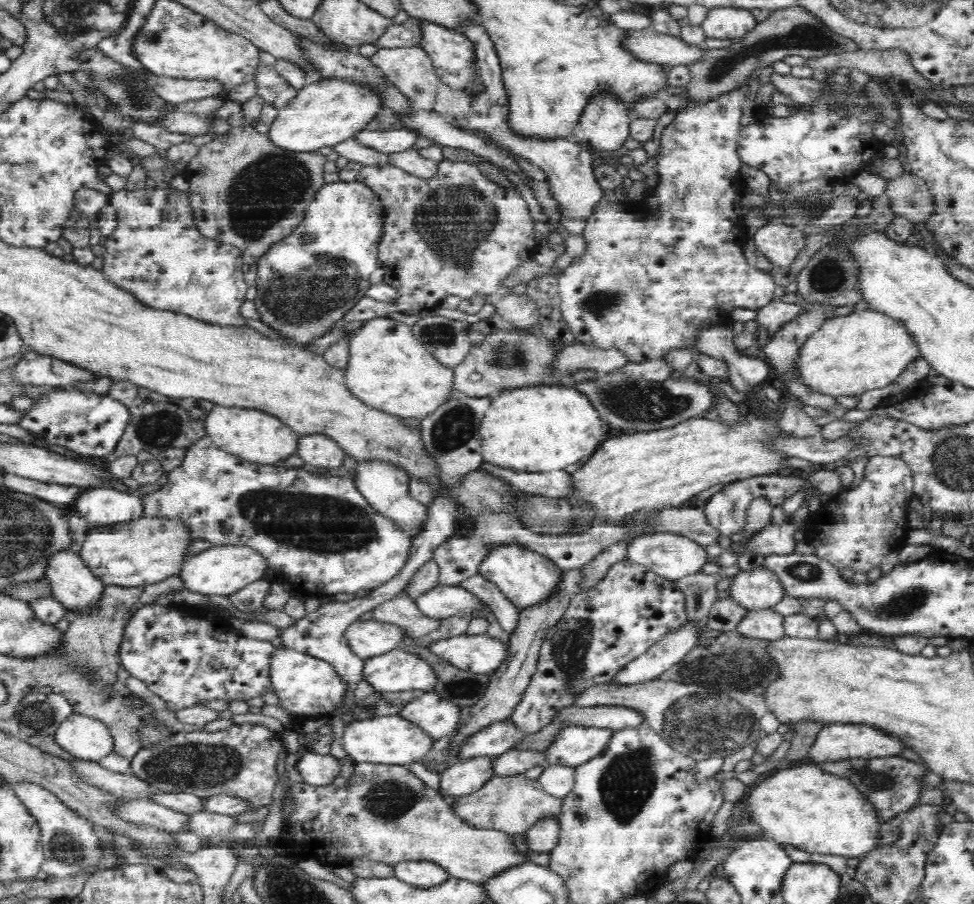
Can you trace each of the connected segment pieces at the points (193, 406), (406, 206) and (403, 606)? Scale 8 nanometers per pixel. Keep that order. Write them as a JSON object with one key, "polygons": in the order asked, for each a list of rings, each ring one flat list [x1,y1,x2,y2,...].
{"polygons":[[[113,382,109,395,126,404,132,413,132,418,122,440,118,442,118,448,110,455,100,458,105,464,109,464,116,455,137,455,140,450,148,450,158,457,167,447,190,447,200,438,207,436,206,418,212,412,214,404,206,404,206,400,174,400,168,396,164,398,159,392,124,382]],[[447,159,437,162,435,173,430,177,416,176,386,161,365,164,356,173,355,181,369,188,382,205,384,226,377,256,380,265,392,276,392,281,396,281,396,292,394,300,361,298,344,316,346,322,368,321,376,316,388,316,392,312,404,313,415,307,430,309,438,306,449,294,468,298,486,291,486,303,494,304,496,312,512,327,528,330,538,327,537,306,524,294,519,296,500,287,500,280,504,280,510,270,518,268,522,260,532,257,538,248,535,244,534,220,530,217,527,203,514,186,499,185,468,162]],[[404,593,397,594,390,600,380,601,370,612,373,619,404,625,410,638,420,636,438,624,438,620,426,616,415,601]]]}

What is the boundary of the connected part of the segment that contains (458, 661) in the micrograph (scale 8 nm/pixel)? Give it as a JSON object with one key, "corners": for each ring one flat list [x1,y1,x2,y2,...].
{"corners":[[464,632,434,642,430,650,462,670,492,675,506,663,510,655,510,641,496,638,487,632]]}

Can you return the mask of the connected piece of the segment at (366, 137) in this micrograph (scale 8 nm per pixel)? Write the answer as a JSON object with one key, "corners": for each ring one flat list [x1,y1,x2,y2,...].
{"corners":[[394,128,385,131,362,130,357,136,362,143,382,152,398,152,419,147,423,138,419,132,408,128]]}

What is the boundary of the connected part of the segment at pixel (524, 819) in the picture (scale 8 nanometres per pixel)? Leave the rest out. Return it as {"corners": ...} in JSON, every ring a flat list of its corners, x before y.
{"corners":[[525,773,515,775,494,775,490,777,482,786,479,786,474,792,461,794,454,797,454,802,448,805,452,815,458,817,464,823,478,828,490,828,504,830,512,833,526,832,540,820,546,818,548,814,558,814,561,812,563,799,556,798,548,794,538,780,532,780,526,777]]}

